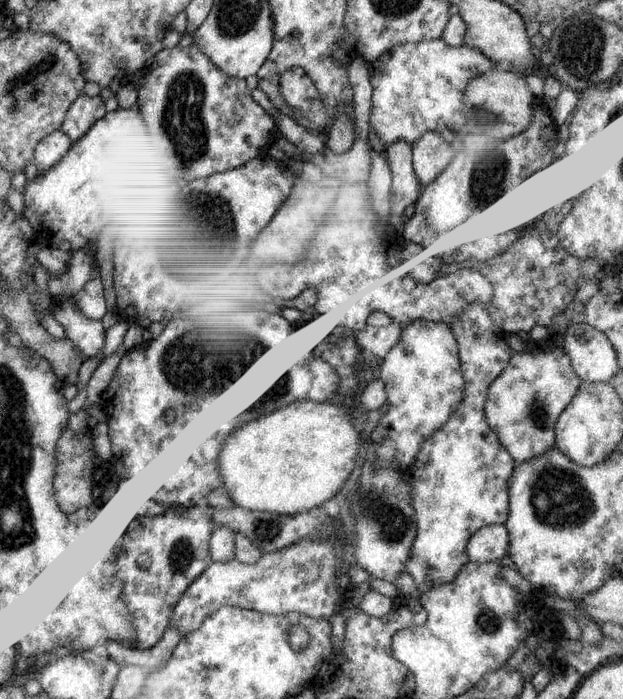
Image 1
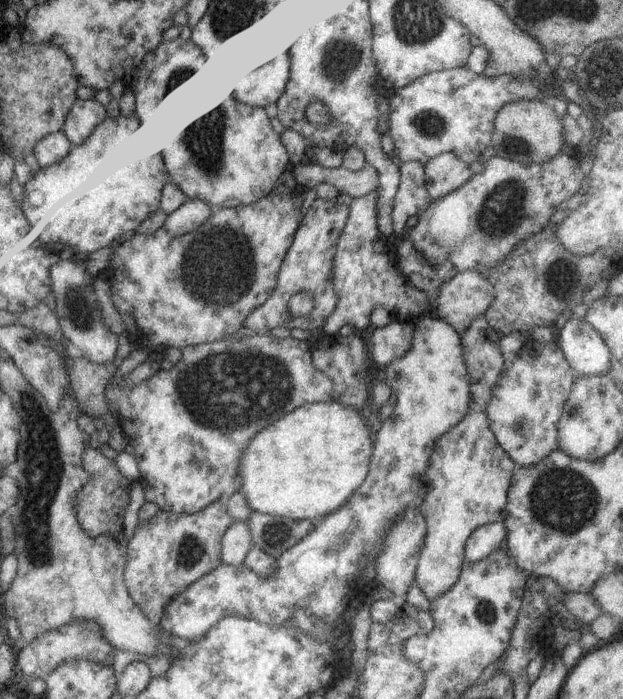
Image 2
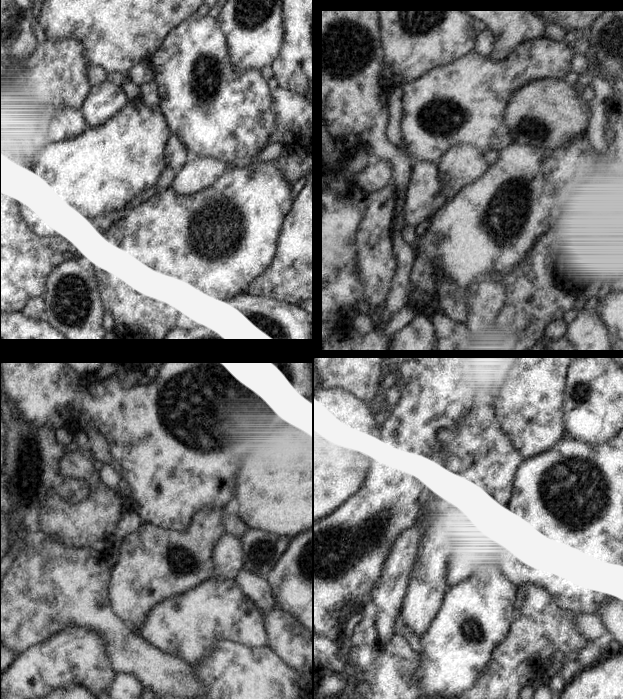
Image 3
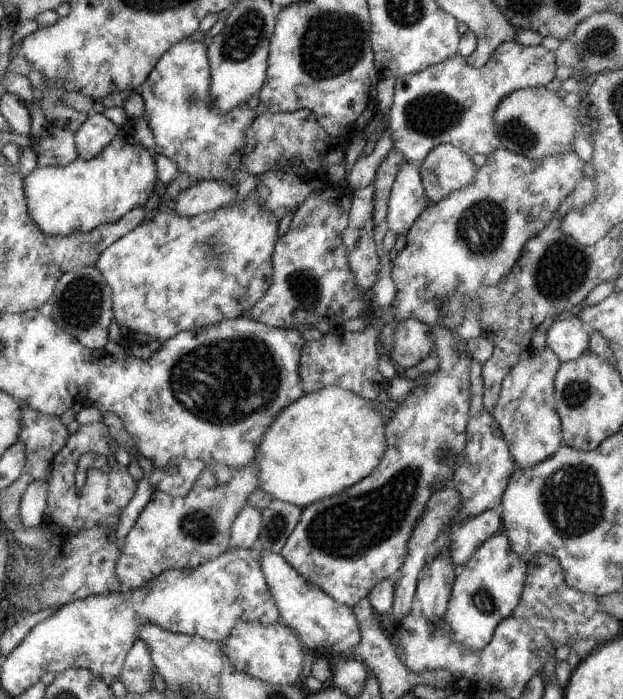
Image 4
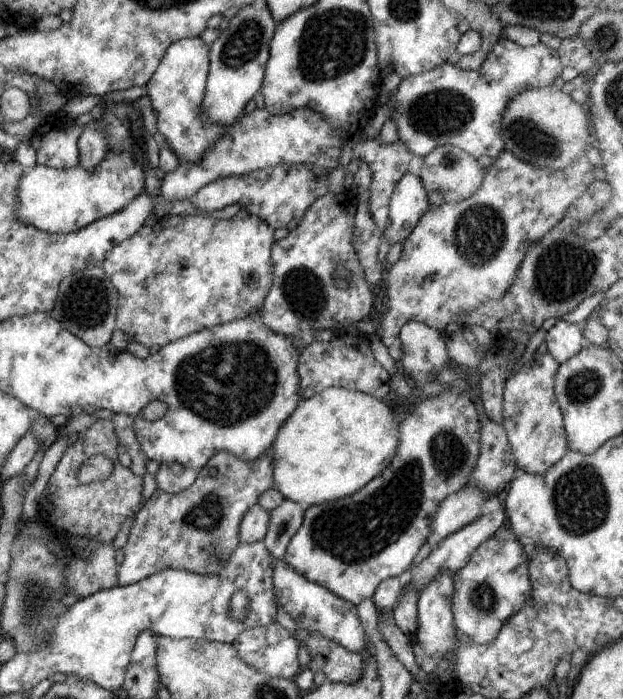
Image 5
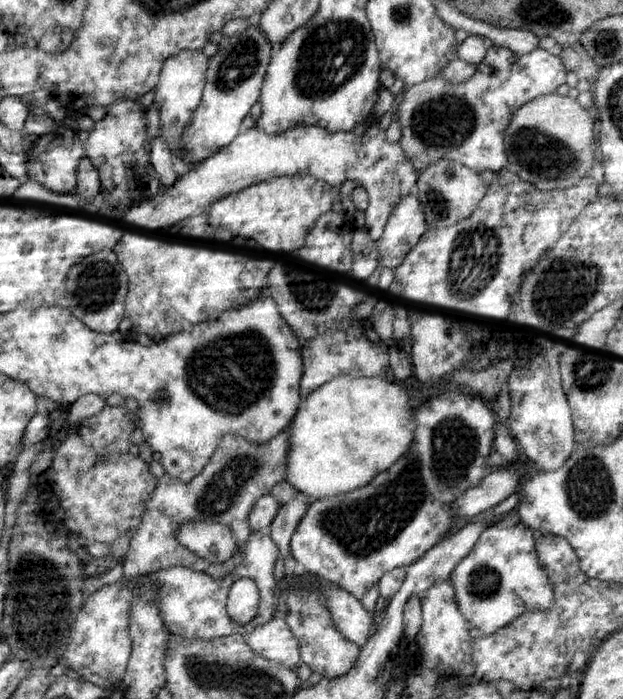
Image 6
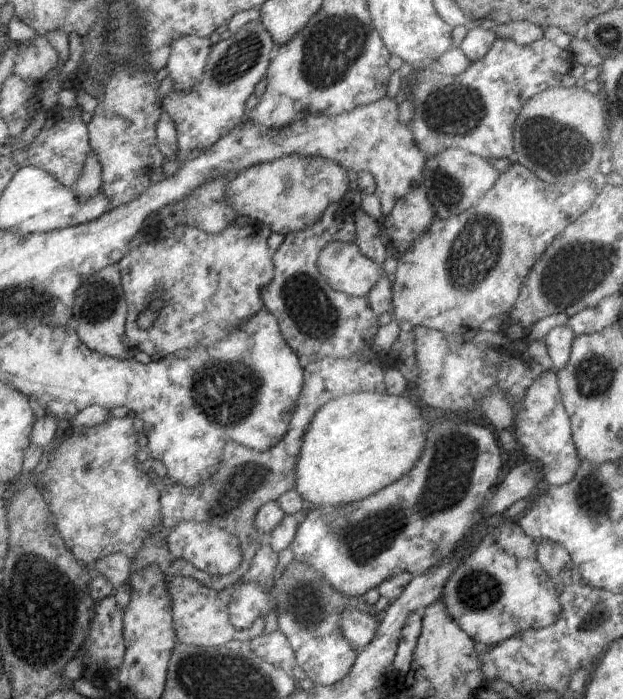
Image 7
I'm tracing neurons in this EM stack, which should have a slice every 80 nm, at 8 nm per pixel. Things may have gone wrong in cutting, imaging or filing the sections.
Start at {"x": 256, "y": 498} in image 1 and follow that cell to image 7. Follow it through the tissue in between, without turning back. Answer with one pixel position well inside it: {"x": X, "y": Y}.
{"x": 357, "y": 445}

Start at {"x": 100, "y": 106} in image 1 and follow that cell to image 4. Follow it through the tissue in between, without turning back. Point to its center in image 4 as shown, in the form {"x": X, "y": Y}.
{"x": 96, "y": 134}

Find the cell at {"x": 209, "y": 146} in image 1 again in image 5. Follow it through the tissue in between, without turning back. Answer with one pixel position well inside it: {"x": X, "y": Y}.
{"x": 177, "y": 92}

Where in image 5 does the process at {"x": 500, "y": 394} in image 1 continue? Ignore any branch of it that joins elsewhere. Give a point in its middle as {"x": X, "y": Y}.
{"x": 535, "y": 423}

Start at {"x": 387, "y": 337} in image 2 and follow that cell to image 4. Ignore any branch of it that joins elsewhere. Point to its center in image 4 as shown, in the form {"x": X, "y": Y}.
{"x": 413, "y": 341}

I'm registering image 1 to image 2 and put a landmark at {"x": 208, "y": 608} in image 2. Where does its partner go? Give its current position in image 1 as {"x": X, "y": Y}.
{"x": 207, "y": 607}

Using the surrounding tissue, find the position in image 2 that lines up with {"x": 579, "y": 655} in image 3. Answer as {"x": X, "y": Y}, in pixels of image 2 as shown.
{"x": 587, "y": 638}

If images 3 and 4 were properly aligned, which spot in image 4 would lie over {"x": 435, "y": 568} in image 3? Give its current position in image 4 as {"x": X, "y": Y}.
{"x": 444, "y": 542}

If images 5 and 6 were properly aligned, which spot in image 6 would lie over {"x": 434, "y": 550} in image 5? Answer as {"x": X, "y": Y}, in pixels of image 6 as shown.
{"x": 436, "y": 540}

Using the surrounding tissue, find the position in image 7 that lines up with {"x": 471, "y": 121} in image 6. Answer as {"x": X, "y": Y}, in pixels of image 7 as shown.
{"x": 473, "y": 111}

